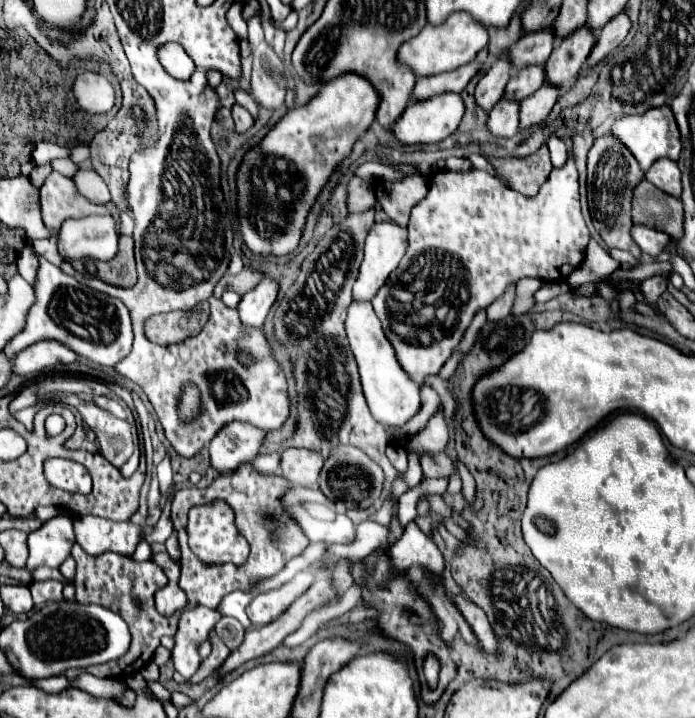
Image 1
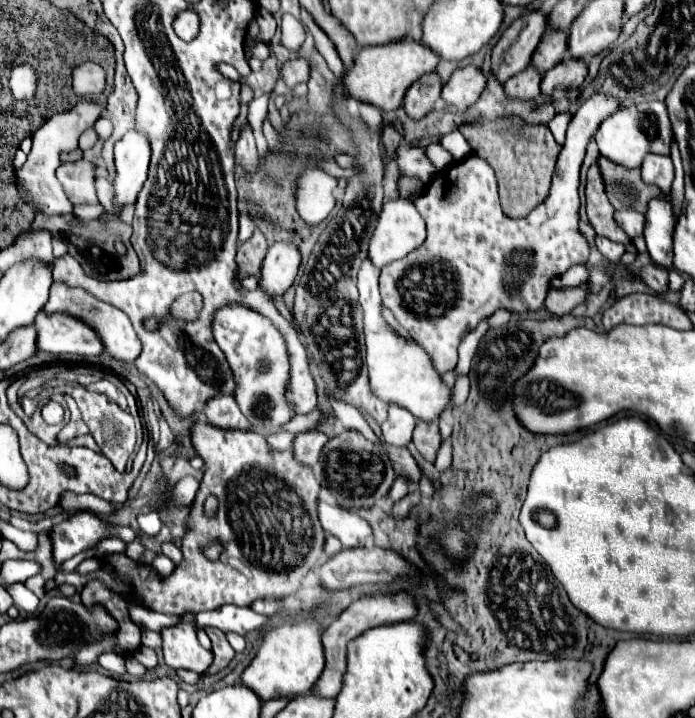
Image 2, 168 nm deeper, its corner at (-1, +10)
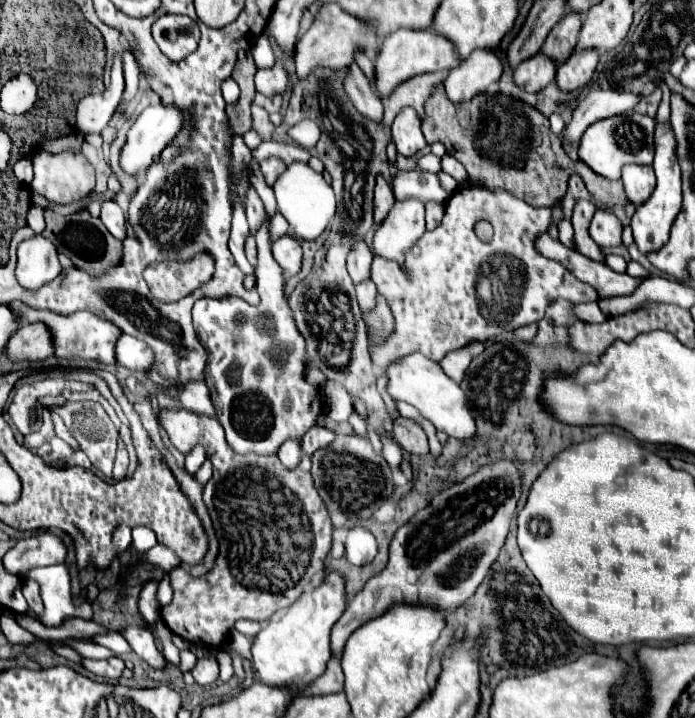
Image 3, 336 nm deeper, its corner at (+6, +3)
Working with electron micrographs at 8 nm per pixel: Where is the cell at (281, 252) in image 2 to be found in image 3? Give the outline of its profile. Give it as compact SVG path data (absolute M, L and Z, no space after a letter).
M285 234L273 242L273 256L285 270L287 278L295 276L301 270L301 246L291 234Z

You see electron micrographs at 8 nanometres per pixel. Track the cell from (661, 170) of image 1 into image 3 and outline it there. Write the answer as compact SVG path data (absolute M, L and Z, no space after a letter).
M629 164L621 170L621 182L625 188L625 196L631 204L639 206L653 194L655 188L655 172L651 166Z

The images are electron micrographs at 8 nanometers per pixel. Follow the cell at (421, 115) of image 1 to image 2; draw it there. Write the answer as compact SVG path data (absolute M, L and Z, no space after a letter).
M468 65L464 69L454 71L450 81L444 85L440 97L448 107L468 109L478 101L484 85L486 77L480 73L480 69Z

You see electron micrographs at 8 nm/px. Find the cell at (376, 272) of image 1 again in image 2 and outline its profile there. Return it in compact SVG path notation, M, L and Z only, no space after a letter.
M394 199L388 201L378 217L378 225L374 229L374 235L370 239L370 251L368 251L368 259L372 261L372 265L376 265L378 269L386 267L388 263L406 257L412 249L416 249L418 245L422 245L426 239L426 225L424 219L420 217L420 213L416 211L412 201L404 201L404 199Z

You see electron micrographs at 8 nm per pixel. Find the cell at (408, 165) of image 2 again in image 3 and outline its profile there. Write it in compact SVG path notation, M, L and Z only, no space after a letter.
M427 154L419 160L419 170L429 170L429 172L441 172L441 158L433 156L433 154Z

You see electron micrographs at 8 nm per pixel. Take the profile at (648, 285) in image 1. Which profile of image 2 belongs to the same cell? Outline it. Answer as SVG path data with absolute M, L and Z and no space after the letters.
M670 195L652 199L646 213L644 239L652 261L664 269L672 269L672 231L674 231L674 219L672 219Z

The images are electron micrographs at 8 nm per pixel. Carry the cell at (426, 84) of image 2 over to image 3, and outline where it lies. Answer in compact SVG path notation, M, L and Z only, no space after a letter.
M403 108L395 122L393 122L393 140L397 146L397 154L411 158L419 150L427 146L423 132L421 132L421 120L413 108Z

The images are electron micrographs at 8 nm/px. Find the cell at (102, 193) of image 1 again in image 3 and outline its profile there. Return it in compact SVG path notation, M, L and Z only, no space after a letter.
M113 200L103 202L101 222L105 224L105 228L107 228L117 240L125 240L125 216L123 216L123 210L121 210Z

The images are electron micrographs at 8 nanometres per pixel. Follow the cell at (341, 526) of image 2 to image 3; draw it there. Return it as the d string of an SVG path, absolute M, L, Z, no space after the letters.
M357 526L357 536L347 538L347 542L345 542L345 552L347 552L347 554L345 554L347 560L349 560L351 564L355 564L355 566L371 564L373 558L377 556L375 536L373 536L369 530Z

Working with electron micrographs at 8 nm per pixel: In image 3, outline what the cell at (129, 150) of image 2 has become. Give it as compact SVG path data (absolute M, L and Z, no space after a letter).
M161 102L155 104L155 106L149 106L147 110L143 110L143 114L137 118L133 128L129 130L127 142L121 150L123 170L133 174L133 176L141 176L141 172L145 172L151 166L155 156L161 154L161 148L165 148L165 144L169 144L169 140L173 140L173 136L177 136L177 132L181 132L183 122L185 122L185 114L179 108L165 106Z

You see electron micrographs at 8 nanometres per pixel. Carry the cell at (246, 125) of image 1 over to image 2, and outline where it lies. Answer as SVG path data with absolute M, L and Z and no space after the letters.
M246 123L240 129L240 137L236 141L236 161L246 169L246 171L254 171L256 169L256 143L254 143L254 133L252 127Z

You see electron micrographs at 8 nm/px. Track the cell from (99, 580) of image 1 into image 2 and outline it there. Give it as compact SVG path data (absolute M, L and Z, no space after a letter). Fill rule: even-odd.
M196 423L192 443L204 459L206 469L186 521L188 533L182 539L182 563L170 577L160 577L152 565L144 565L122 553L98 557L122 581L126 593L114 593L100 579L90 579L84 585L82 601L86 605L104 603L120 621L120 633L80 649L80 653L74 655L76 665L94 665L102 653L112 653L116 647L128 655L140 647L140 627L130 619L130 605L142 605L166 615L182 615L188 611L212 611L224 603L250 605L258 597L288 597L296 593L300 577L304 577L322 555L324 531L316 513L320 483L308 465L296 463L292 453L270 451L266 439L252 431L222 431L208 423ZM210 493L222 501L216 519L204 517L202 509ZM210 537L226 541L222 559L218 561L208 561L200 549L200 539Z

